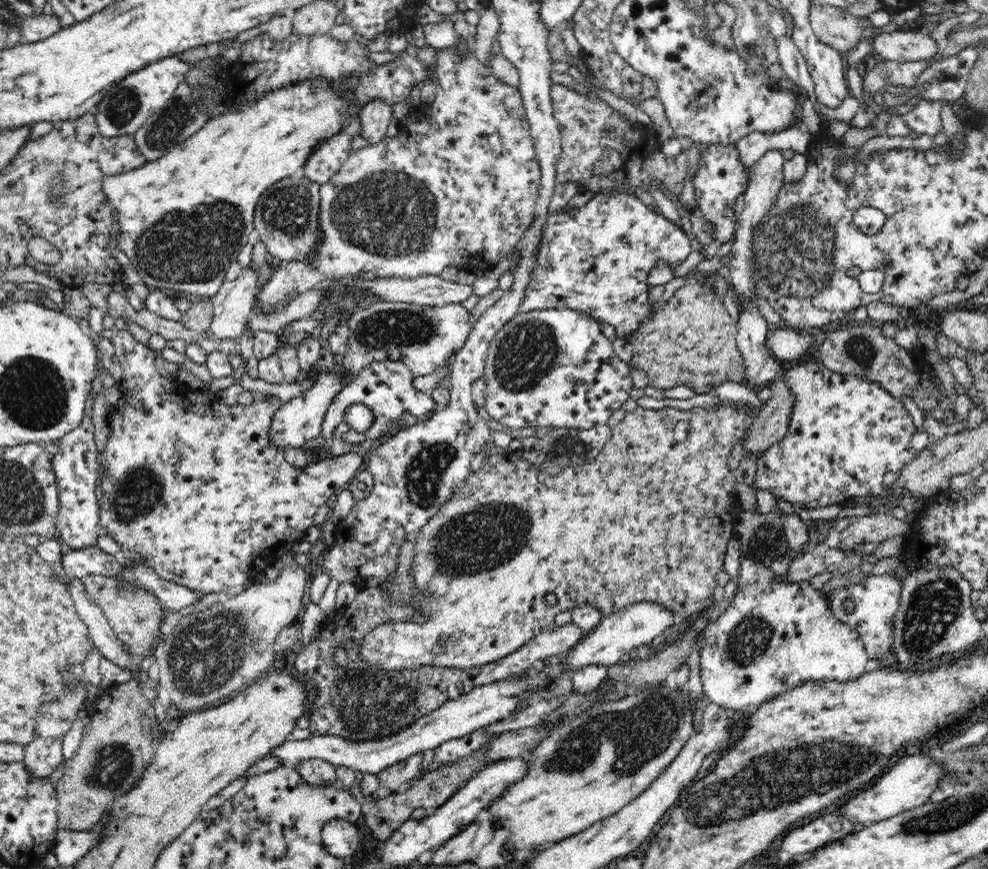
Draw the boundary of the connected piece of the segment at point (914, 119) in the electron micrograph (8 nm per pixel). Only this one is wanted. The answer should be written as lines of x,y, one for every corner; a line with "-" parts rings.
920,99
917,107
903,116
905,124
917,134
926,134
933,138
939,132
943,132
940,113
944,105
943,101

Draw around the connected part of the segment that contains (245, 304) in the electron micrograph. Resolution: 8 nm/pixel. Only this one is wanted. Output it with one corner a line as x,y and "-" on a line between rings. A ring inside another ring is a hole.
252,262
248,267
244,267
243,272
233,282
224,282
219,289
219,292
211,299
210,304
213,310
213,321
211,322
208,333
213,334
216,338
222,340
237,338
248,328
248,319
254,313
253,306
256,305
256,294
258,292
258,271
256,267
252,267

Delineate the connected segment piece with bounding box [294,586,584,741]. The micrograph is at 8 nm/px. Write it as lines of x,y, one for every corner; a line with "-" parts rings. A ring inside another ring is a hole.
368,586
358,592
350,604
337,609
329,617
328,626
318,638
305,645
297,654
294,675
304,682
305,688
314,696
308,702
305,715
309,720
308,731
314,737
334,735
348,741
366,741
396,736
402,729
440,708
446,701
454,700
476,687
523,674
550,656
564,654
582,638
584,632
572,622
564,626
552,622
516,652
496,662
472,668
422,664
416,668
384,670
361,656
364,637
374,627
388,621
412,621
416,615
414,606
410,608
402,603
388,605
384,591
378,586
-
349,641
357,648
357,656
354,660
348,658
348,662
343,665
346,668
342,668
334,659
334,654
339,647
346,650
344,646

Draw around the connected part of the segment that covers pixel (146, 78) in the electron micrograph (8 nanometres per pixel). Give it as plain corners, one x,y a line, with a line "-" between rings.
178,56
163,58
146,69
139,69
129,74
122,82
108,91
106,96
94,108
93,114
97,129
102,136
112,138
134,134
146,119
170,100
176,87
184,81
184,74
189,71
190,64
180,62

